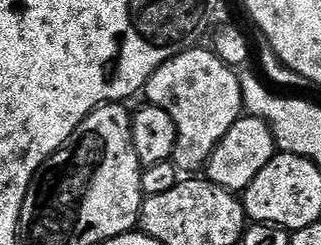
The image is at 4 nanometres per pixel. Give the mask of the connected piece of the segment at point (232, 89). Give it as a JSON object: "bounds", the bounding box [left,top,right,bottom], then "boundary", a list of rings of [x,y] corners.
{"bounds":[143,47,243,175],"boundary":[[[196,47],[167,59],[145,84],[143,97],[148,104],[163,107],[175,119],[177,142],[172,162],[189,175],[196,174],[196,169],[204,170],[223,135],[243,116],[241,79],[234,66],[222,63],[216,53]]]}

